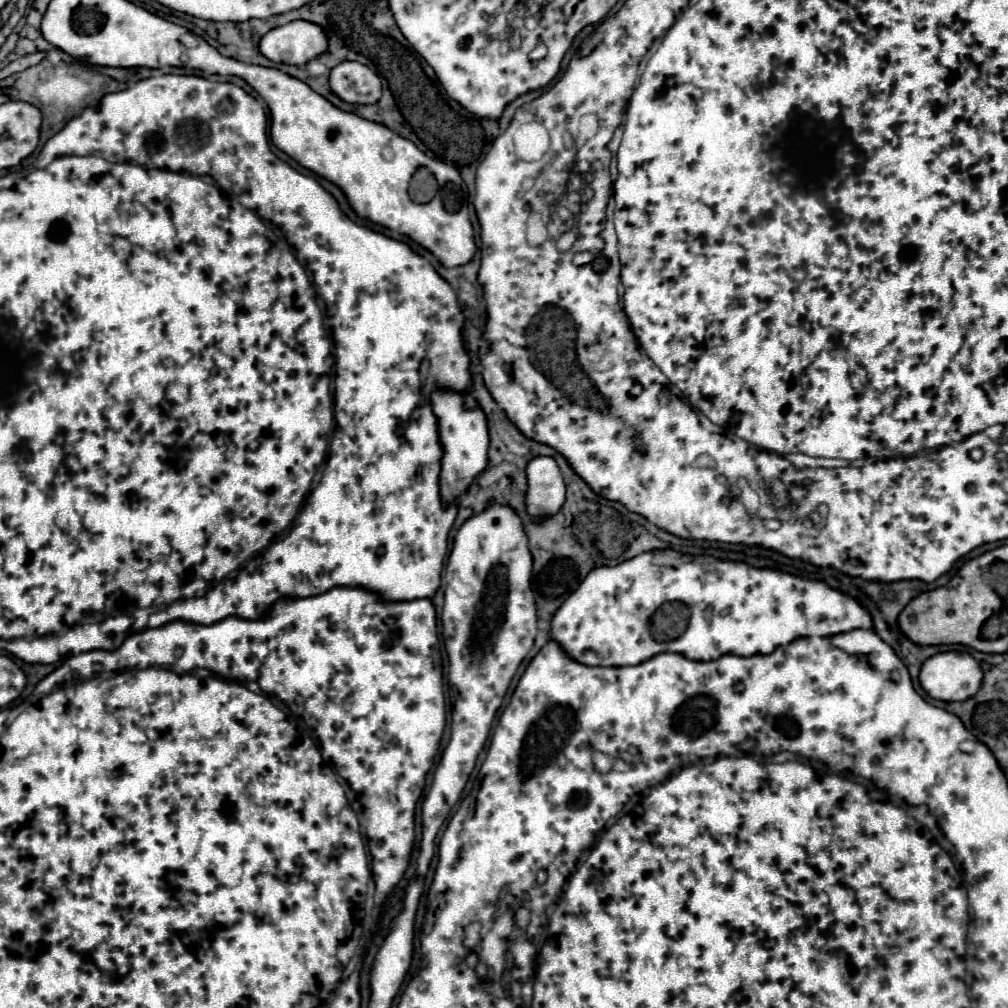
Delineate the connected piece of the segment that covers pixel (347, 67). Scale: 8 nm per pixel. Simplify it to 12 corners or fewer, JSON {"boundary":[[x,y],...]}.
{"boundary":[[337,64],[333,94],[349,104],[375,104],[381,80],[365,64]]}

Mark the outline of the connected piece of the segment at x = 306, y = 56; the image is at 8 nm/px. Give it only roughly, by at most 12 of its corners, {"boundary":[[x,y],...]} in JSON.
{"boundary":[[295,20],[267,32],[271,62],[305,66],[327,50],[317,24]]}

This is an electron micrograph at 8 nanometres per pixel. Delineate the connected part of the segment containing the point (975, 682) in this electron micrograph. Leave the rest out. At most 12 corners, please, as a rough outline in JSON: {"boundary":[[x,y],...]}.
{"boundary":[[967,652],[923,662],[919,682],[931,698],[957,702],[981,688]]}

